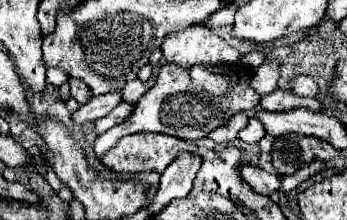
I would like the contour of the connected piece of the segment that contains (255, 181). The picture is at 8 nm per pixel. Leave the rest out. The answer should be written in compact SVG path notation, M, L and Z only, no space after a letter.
M241 165L241 175L261 195L271 195L279 191L279 177L275 173L267 173L253 165Z

